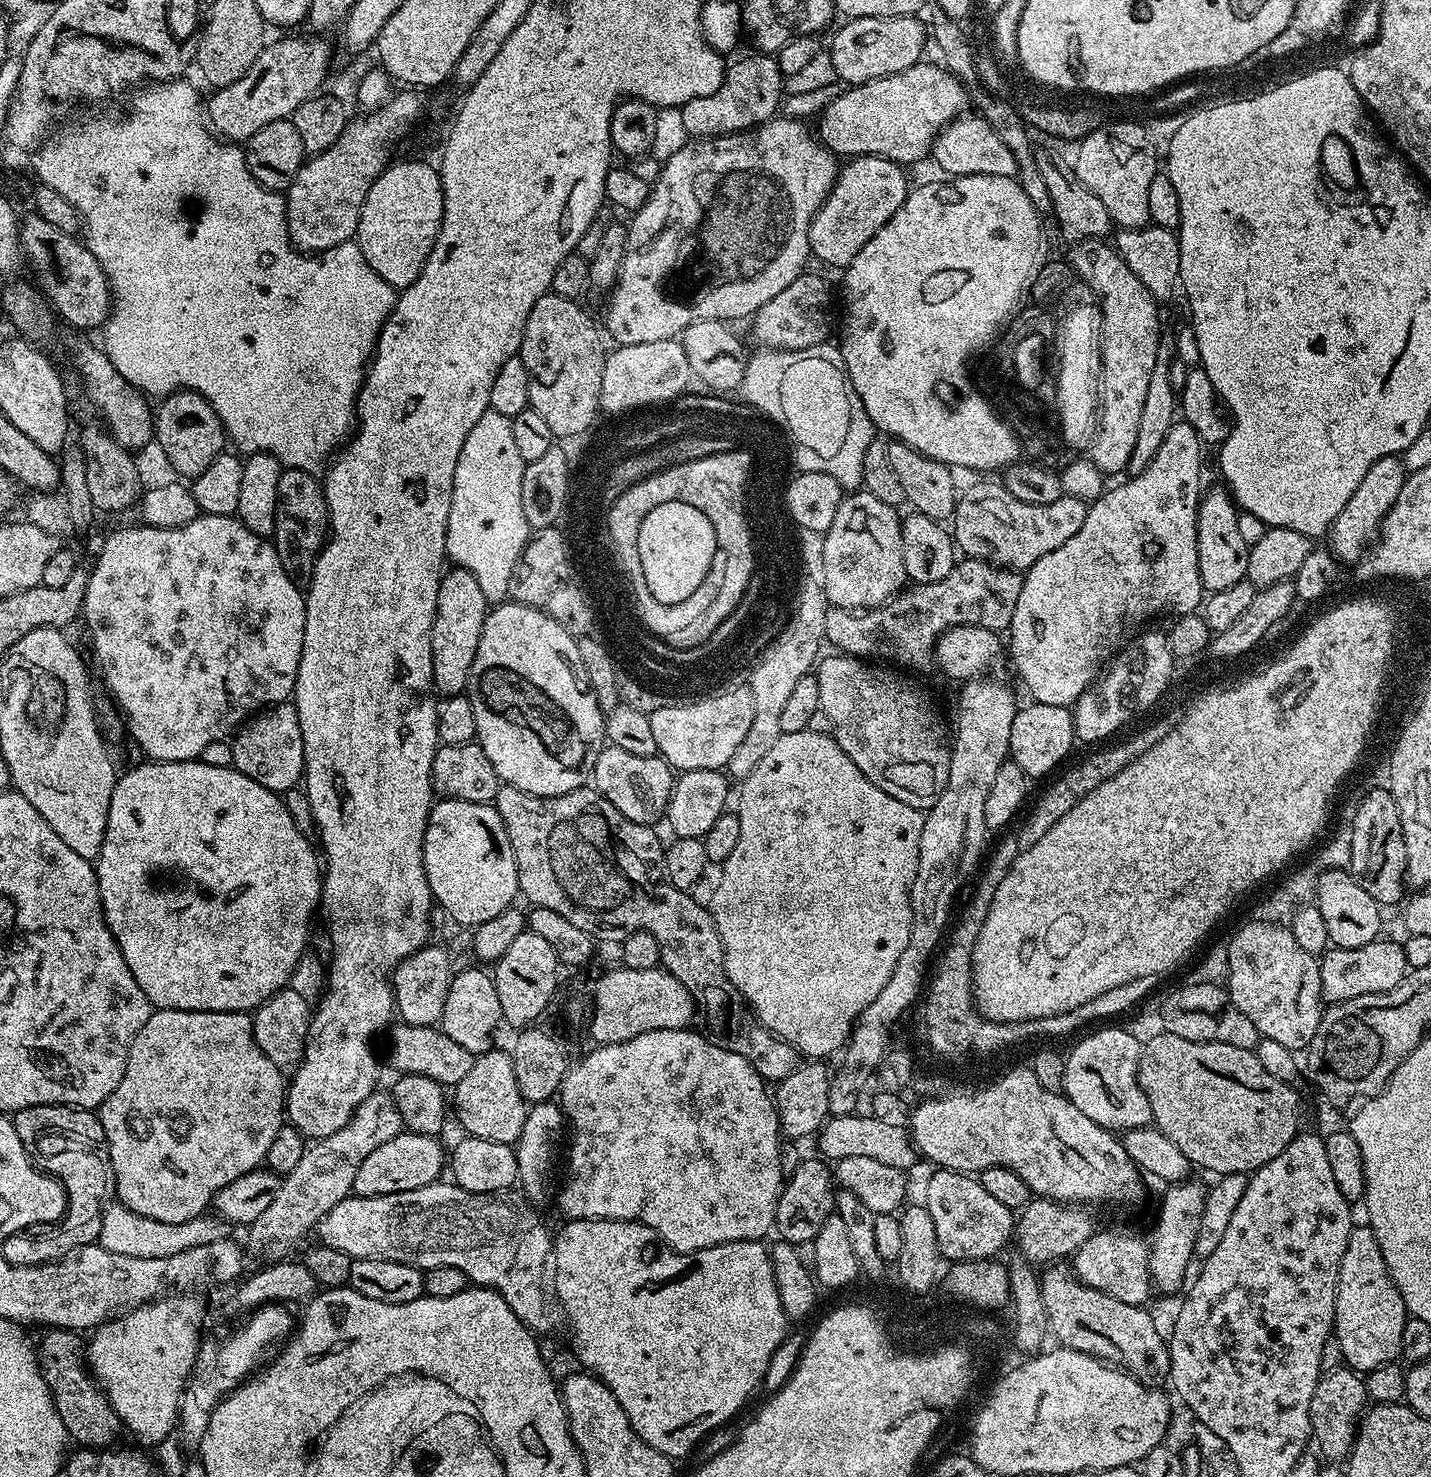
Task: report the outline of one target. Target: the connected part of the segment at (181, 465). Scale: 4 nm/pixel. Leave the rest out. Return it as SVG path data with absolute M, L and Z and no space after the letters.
M187 390L171 392L157 404L160 405L155 405L154 408L154 440L166 450L177 477L200 476L226 448L224 424L218 418L214 406L210 406L202 394Z

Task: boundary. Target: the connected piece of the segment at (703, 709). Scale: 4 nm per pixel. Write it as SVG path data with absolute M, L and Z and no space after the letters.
M748 686L728 694L717 691L693 704L672 702L648 713L648 717L656 751L673 769L680 772L723 769L730 758L734 758L734 750L738 750L742 738L746 738L750 730L750 722L754 719L754 694Z

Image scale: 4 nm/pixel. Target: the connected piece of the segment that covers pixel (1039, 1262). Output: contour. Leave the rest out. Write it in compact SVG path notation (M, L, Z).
M1033 1198L1028 1204L1019 1209L1014 1220L1014 1244L1017 1244L1019 1255L1033 1266L1048 1266L1061 1258L1070 1258L1092 1237L1094 1225L1092 1225L1091 1211L1080 1206L1061 1204L1058 1200L1046 1200Z

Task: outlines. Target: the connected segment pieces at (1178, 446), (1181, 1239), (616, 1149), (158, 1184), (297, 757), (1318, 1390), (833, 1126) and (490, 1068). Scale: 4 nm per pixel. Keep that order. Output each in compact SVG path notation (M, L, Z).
M1177 422L1173 424L1170 434L1166 434L1162 446L1158 446L1158 454L1150 458L1150 466L1142 470L1142 474L1125 479L1125 484L1117 488L1109 487L1097 500L1088 504L1088 513L1078 529L1074 538L1066 538L1058 550L1050 550L1050 554L1042 554L1034 566L1030 566L1023 573L1022 591L1018 593L1018 606L1014 606L1014 618L1006 630L1006 636L1012 639L1012 664L1024 683L1024 688L1029 692L1031 699L1037 704L1046 706L1062 706L1068 708L1076 703L1087 688L1091 688L1101 675L1102 669L1116 655L1118 649L1125 643L1124 631L1132 628L1135 624L1143 622L1147 616L1172 616L1182 617L1195 613L1201 607L1202 597L1206 589L1200 581L1200 567L1198 566L1198 526L1196 515L1200 509L1202 499L1202 487L1200 488L1200 448L1202 441L1198 433L1189 424Z
M1189 1178L1178 1184L1167 1185L1163 1189L1164 1197L1160 1200L1160 1217L1156 1220L1156 1233L1150 1236L1150 1247L1148 1249L1148 1273L1152 1279L1152 1287L1164 1296L1172 1296L1180 1287L1183 1289L1184 1275L1188 1272L1188 1263L1194 1260L1195 1238L1199 1226L1199 1219L1202 1218L1205 1185L1200 1185L1195 1178Z
M679 1028L678 1030L650 1030L646 1034L638 1034L638 1038L630 1038L626 1042L618 1042L617 1044L602 1044L593 1047L593 1052L589 1056L584 1056L580 1061L573 1063L568 1069L568 1073L564 1076L564 1081L560 1083L558 1093L558 1103L564 1112L567 1123L572 1128L572 1149L568 1152L568 1168L572 1171L572 1181L564 1188L564 1193L560 1196L560 1212L564 1218L568 1220L634 1220L638 1224L644 1224L650 1230L656 1232L657 1237L667 1247L674 1252L697 1252L703 1248L713 1248L719 1244L726 1242L738 1242L739 1240L759 1240L765 1239L767 1232L773 1231L776 1223L776 1207L778 1206L778 1198L780 1190L785 1181L782 1170L779 1169L779 1154L782 1143L782 1133L780 1131L780 1119L776 1113L776 1102L773 1093L770 1091L769 1085L754 1070L754 1066L750 1066L750 1062L746 1062L746 1058L742 1058L742 1054L734 1054L730 1050L726 1050L722 1046L713 1044L707 1035L692 1032L688 1028Z
M161 1008L153 1011L152 1016L138 1030L134 1042L128 1051L126 1074L122 1074L122 1082L114 1094L105 1098L98 1109L98 1115L104 1131L106 1160L114 1177L114 1196L119 1203L127 1206L134 1214L142 1214L146 1218L154 1218L158 1222L186 1222L195 1216L203 1216L215 1201L218 1190L222 1186L230 1186L234 1178L242 1178L242 1174L252 1172L265 1163L270 1142L286 1124L286 1076L262 1054L262 1046L254 1038L252 1017L246 1012L187 1012L186 1010L170 1010Z
M295 703L274 704L253 715L235 733L231 746L232 767L246 774L246 778L254 778L258 786L266 786L266 790L282 794L301 783L304 775L304 747Z
M1342 1366L1338 1370L1321 1375L1318 1386L1314 1386L1314 1398L1310 1398L1310 1422L1312 1440L1317 1444L1315 1447L1325 1461L1343 1461L1352 1451L1352 1441L1368 1403L1364 1376L1361 1373Z
M858 1112L850 1115L829 1117L817 1133L816 1142L825 1159L835 1162L842 1158L873 1158L895 1169L905 1172L911 1171L911 1167L918 1161L918 1153L912 1142L909 1129L903 1125L894 1125L876 1119L872 1115Z
M493 1050L479 1053L474 1066L470 1066L468 1073L462 1077L462 1082L455 1084L454 1092L456 1092L456 1120L464 1127L463 1131L467 1135L486 1138L486 1142L515 1145L516 1139L522 1134L522 1126L526 1126L529 1105L522 1098L518 1078L514 1078L514 1062L507 1051Z

